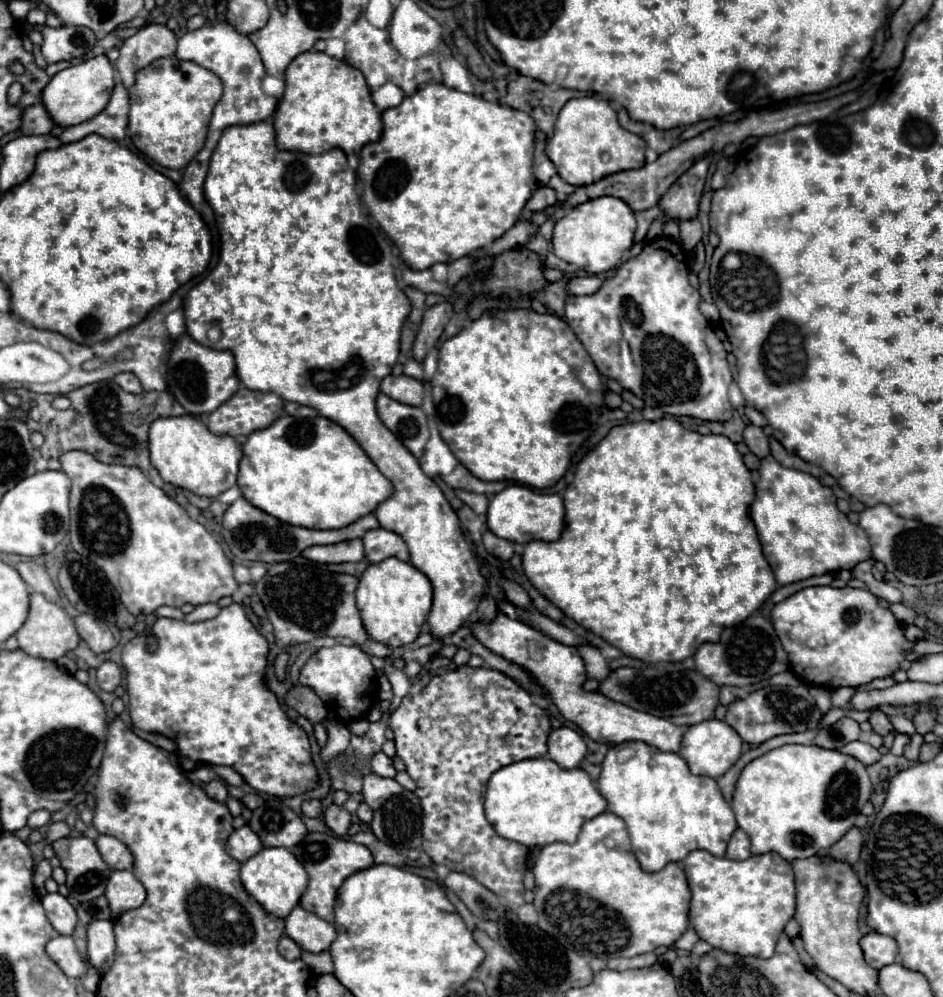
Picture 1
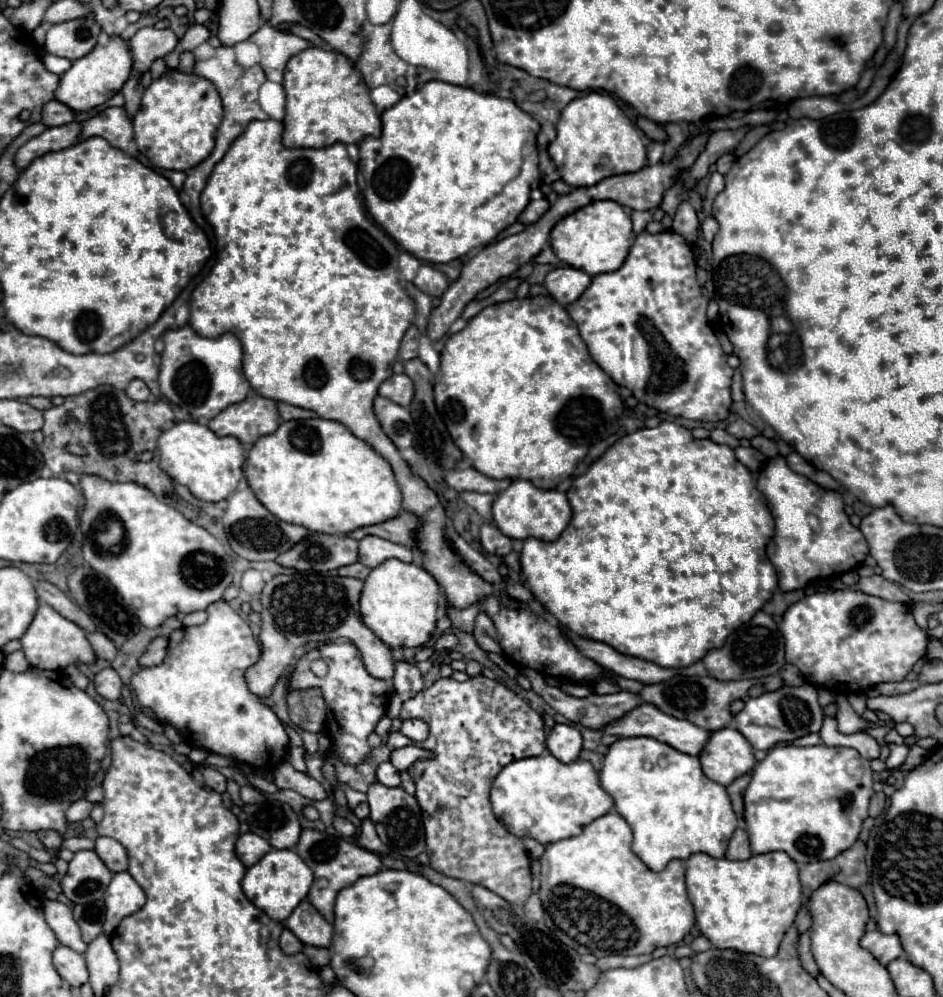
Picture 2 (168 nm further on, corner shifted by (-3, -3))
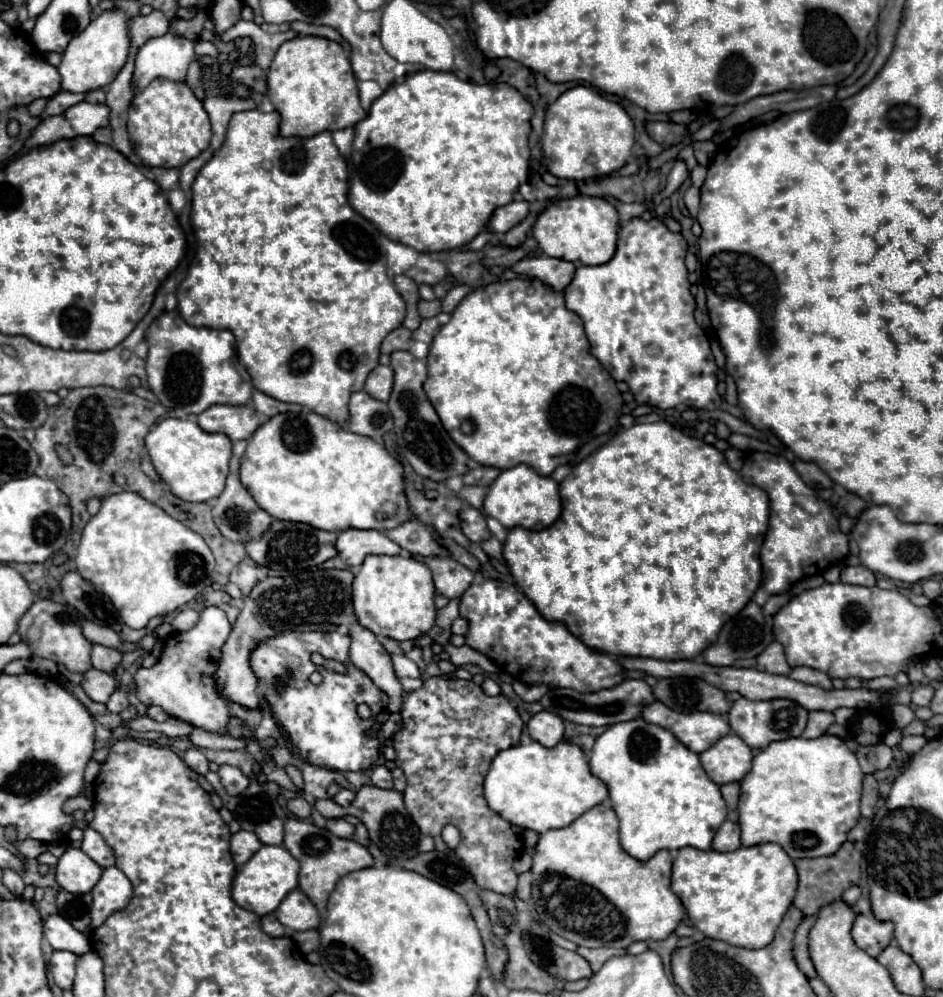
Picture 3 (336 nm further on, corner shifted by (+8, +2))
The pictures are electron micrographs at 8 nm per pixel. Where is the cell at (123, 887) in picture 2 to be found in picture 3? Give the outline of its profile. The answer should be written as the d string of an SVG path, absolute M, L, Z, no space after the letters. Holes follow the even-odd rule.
M116 866L106 868L98 884L92 888L92 898L94 898L92 912L90 912L92 924L88 928L88 934L96 930L110 914L128 906L132 898L132 884L126 878L126 874Z

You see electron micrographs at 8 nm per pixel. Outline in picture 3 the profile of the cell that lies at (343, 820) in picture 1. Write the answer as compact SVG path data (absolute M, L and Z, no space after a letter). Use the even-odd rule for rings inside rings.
M330 818L326 822L326 828L334 834L334 836L340 836L340 838L352 838L354 834L354 826L348 824L344 818Z

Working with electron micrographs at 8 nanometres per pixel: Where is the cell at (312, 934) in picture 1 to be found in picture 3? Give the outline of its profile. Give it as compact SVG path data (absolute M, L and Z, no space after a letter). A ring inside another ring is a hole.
M298 888L292 890L276 908L276 918L292 930L316 930L320 924L314 904Z

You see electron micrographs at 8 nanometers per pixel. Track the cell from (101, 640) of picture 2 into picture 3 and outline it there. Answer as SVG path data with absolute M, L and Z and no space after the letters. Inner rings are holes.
M100 644L92 646L92 666L94 668L102 672L112 672L120 664L120 660L122 660L122 652L108 648L108 646L100 646Z

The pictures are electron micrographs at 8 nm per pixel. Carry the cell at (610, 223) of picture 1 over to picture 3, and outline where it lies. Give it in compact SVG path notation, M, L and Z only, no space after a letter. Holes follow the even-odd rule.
M574 196L566 200L552 202L536 220L532 228L532 236L536 238L540 250L546 256L562 258L568 262L578 262L586 266L606 264L612 260L616 252L618 240L618 212L604 198L592 196Z

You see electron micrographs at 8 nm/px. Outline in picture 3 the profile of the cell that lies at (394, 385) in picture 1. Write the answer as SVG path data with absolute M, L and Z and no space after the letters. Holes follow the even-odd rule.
M376 366L366 384L364 384L364 390L372 396L372 398L378 398L378 400L388 400L388 396L392 394L392 380L394 380L394 372L390 366Z

